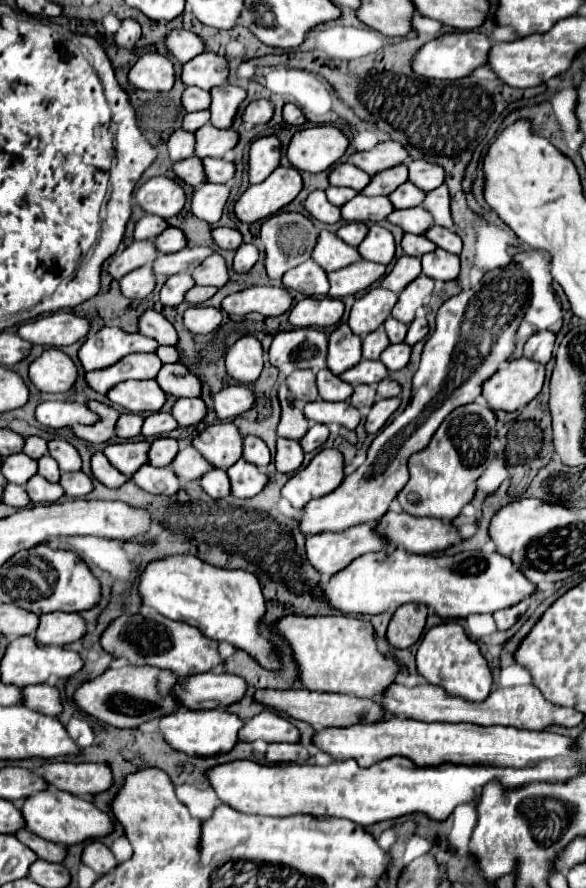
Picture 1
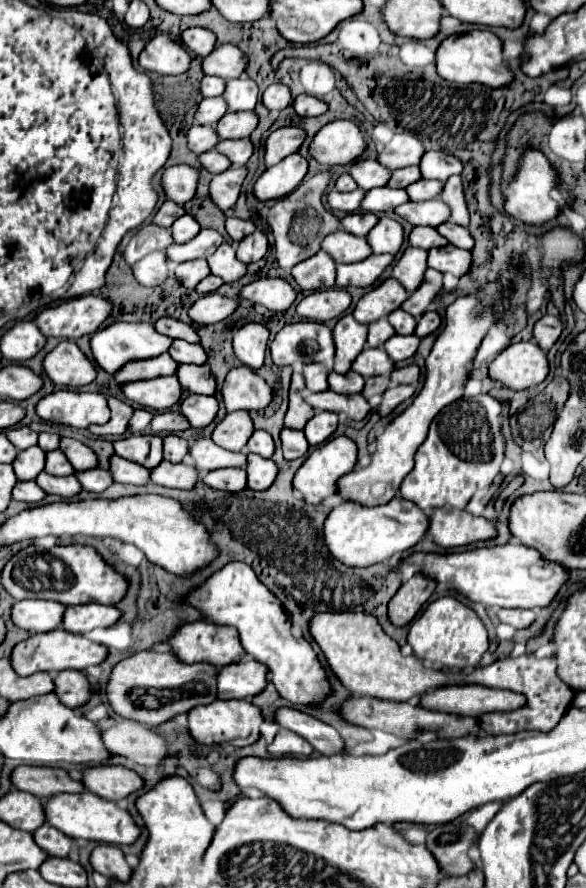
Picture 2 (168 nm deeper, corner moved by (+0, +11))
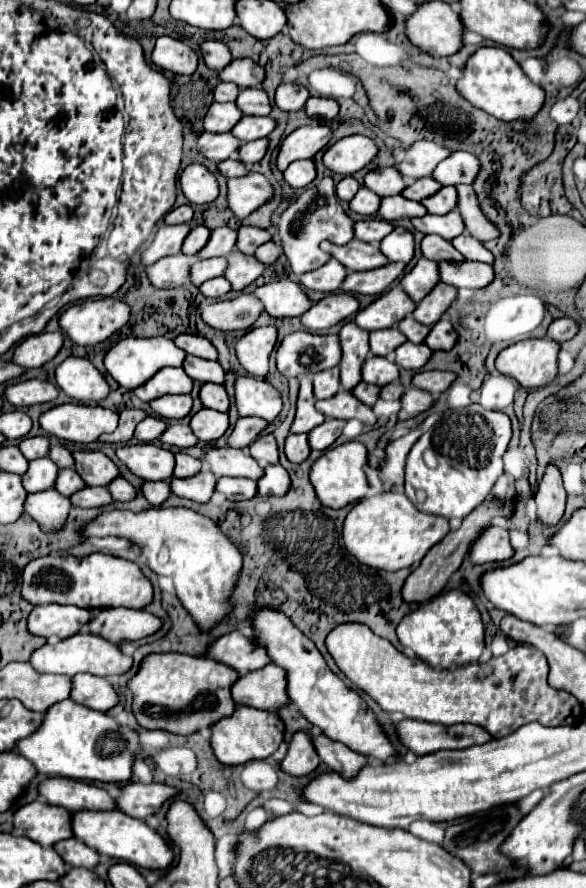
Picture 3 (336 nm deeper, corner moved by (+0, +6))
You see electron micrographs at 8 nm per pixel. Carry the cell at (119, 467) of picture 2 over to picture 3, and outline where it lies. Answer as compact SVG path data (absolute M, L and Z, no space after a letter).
M166 479L166 481L148 481L148 483L144 483L144 487L142 487L142 495L154 505L154 507L160 507L168 497L170 497L170 479Z

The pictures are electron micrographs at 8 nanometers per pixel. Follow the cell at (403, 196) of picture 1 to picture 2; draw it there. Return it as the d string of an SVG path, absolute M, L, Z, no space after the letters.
M416 180L416 184L410 184L410 188L406 188L410 200L414 200L414 202L430 200L430 198L438 196L440 190L442 190L442 182L438 182L438 180Z

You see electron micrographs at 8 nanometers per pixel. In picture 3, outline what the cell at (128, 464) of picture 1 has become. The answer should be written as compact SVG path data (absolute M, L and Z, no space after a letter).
M138 443L116 449L118 459L140 479L144 481L162 481L170 479L174 471L174 453L154 445L154 443Z

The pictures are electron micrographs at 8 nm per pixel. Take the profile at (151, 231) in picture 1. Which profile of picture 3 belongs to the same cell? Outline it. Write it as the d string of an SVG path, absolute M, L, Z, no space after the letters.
M180 205L180 207L172 209L172 211L164 217L164 223L166 223L166 225L188 223L188 221L192 221L192 215L194 215L194 211L192 211L192 207L190 207L190 205Z

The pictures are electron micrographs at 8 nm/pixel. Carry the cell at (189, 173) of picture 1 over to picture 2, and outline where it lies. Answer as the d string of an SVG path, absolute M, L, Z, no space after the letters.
M216 150L204 152L202 156L198 156L198 160L200 160L200 166L202 166L204 170L208 170L210 174L220 174L220 172L224 172L226 168L230 168L230 160L228 160L226 156L218 154Z

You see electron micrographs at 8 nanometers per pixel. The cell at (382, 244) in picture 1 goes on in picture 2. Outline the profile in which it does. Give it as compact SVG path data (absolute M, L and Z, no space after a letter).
M380 218L368 234L368 244L376 254L396 254L402 246L402 226L392 218Z

